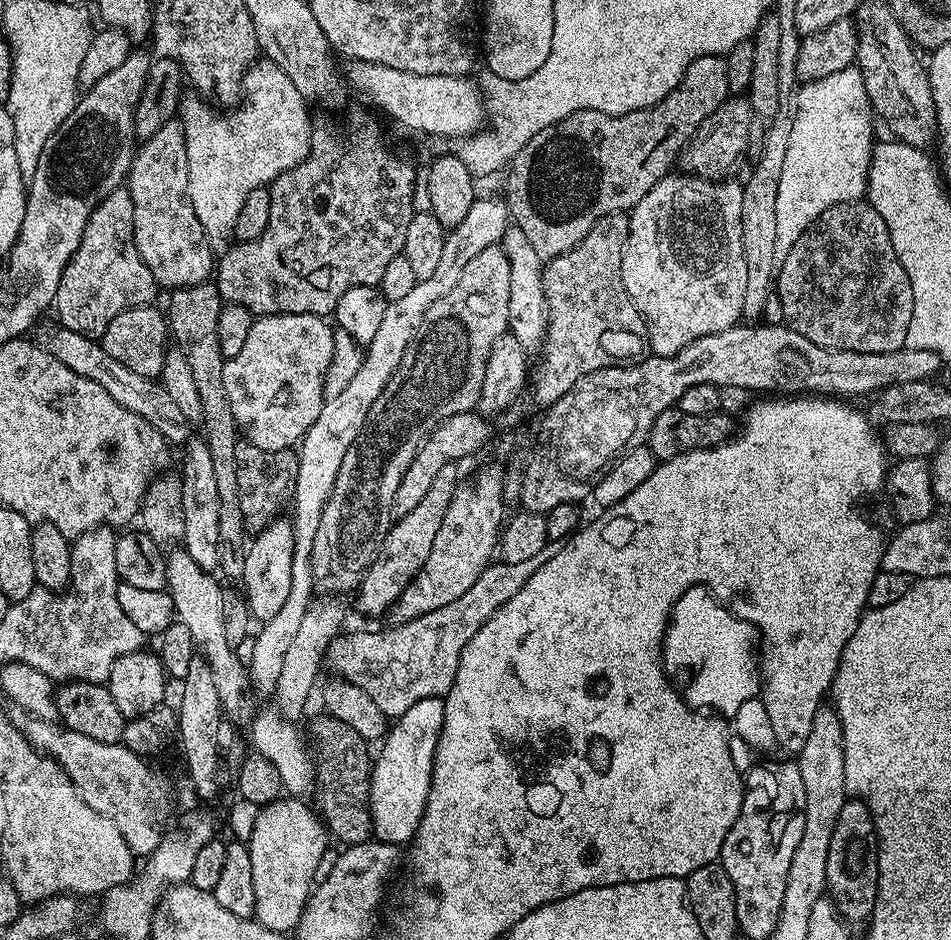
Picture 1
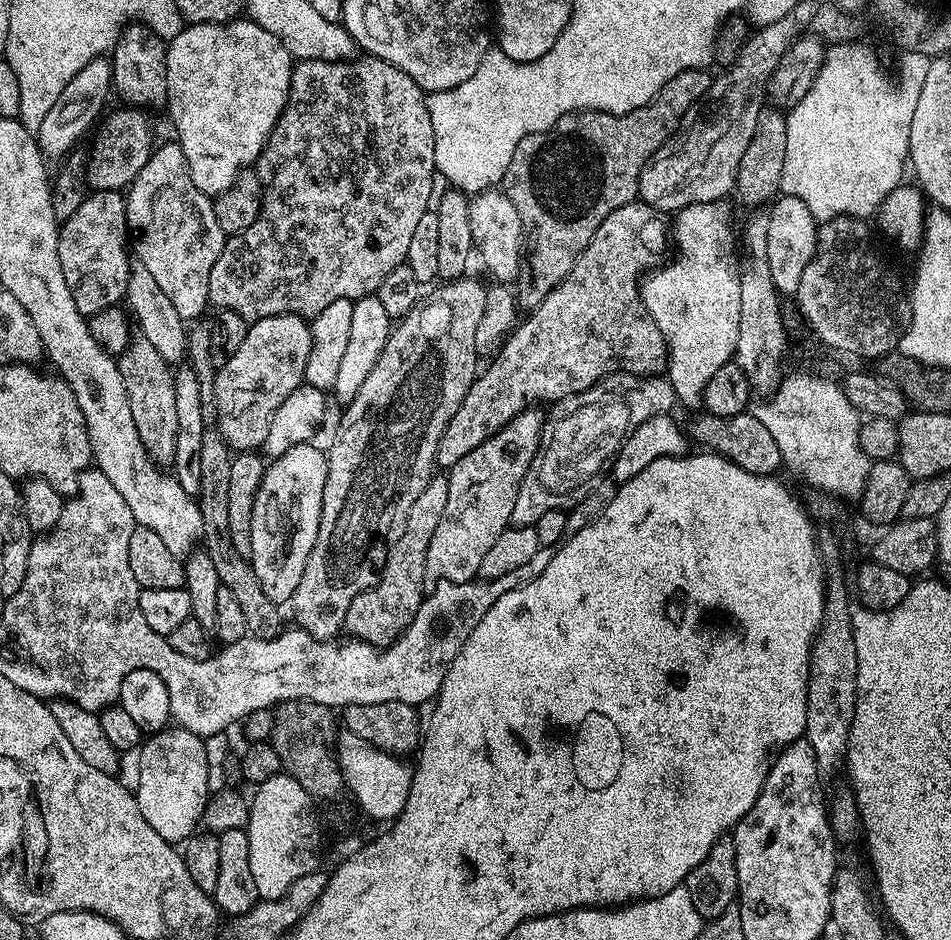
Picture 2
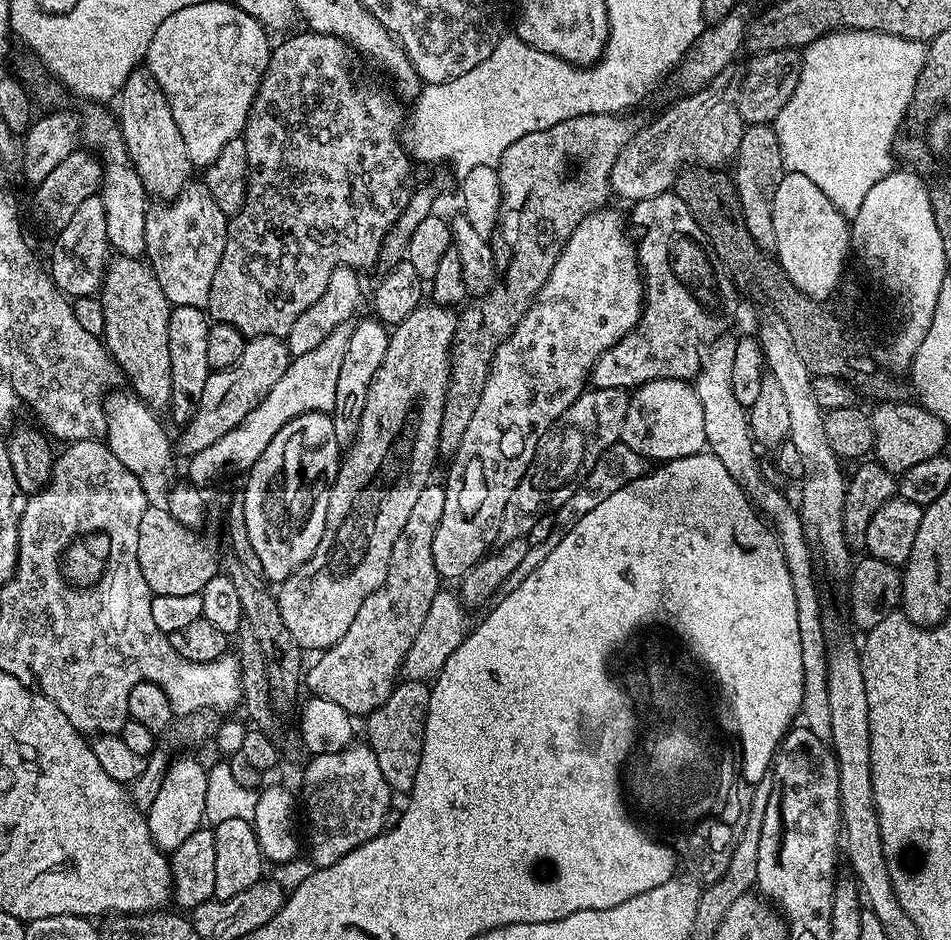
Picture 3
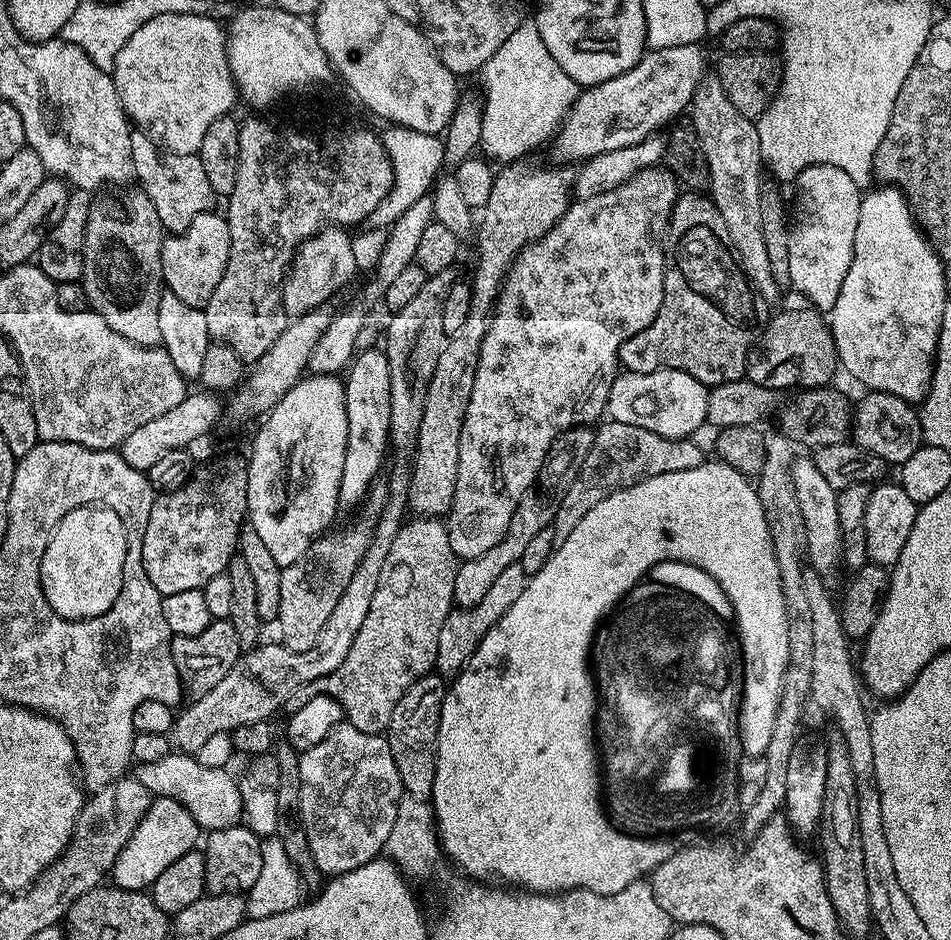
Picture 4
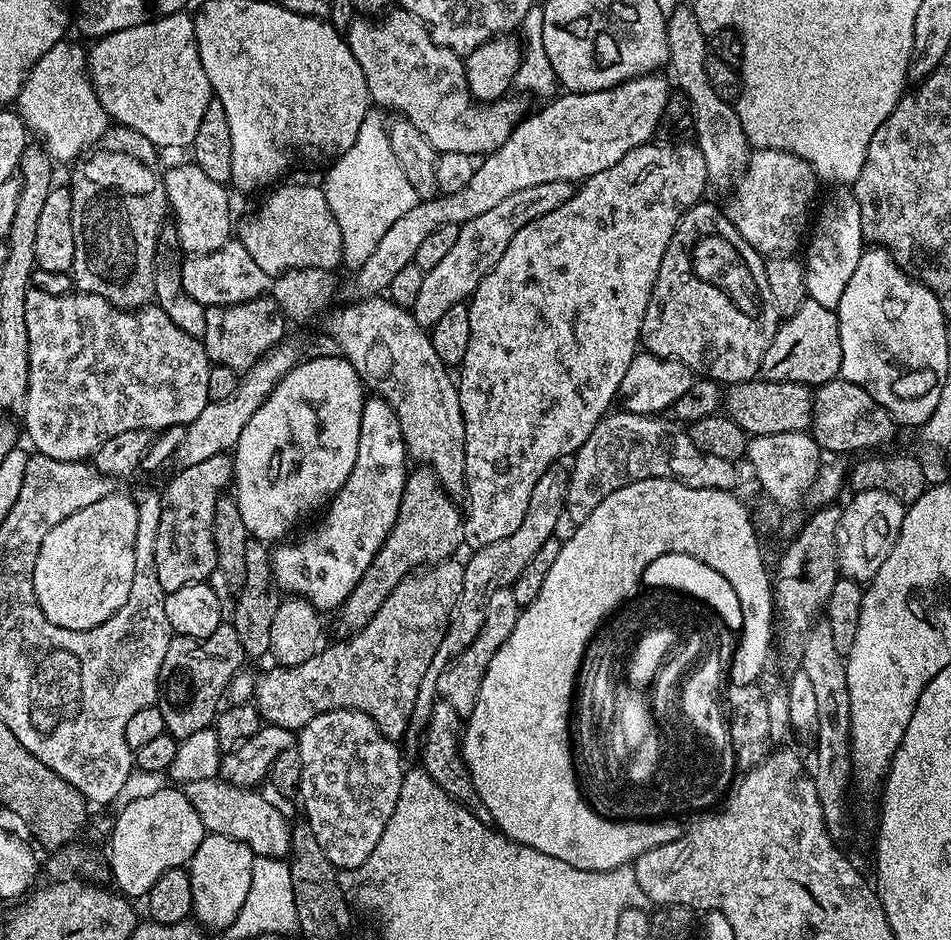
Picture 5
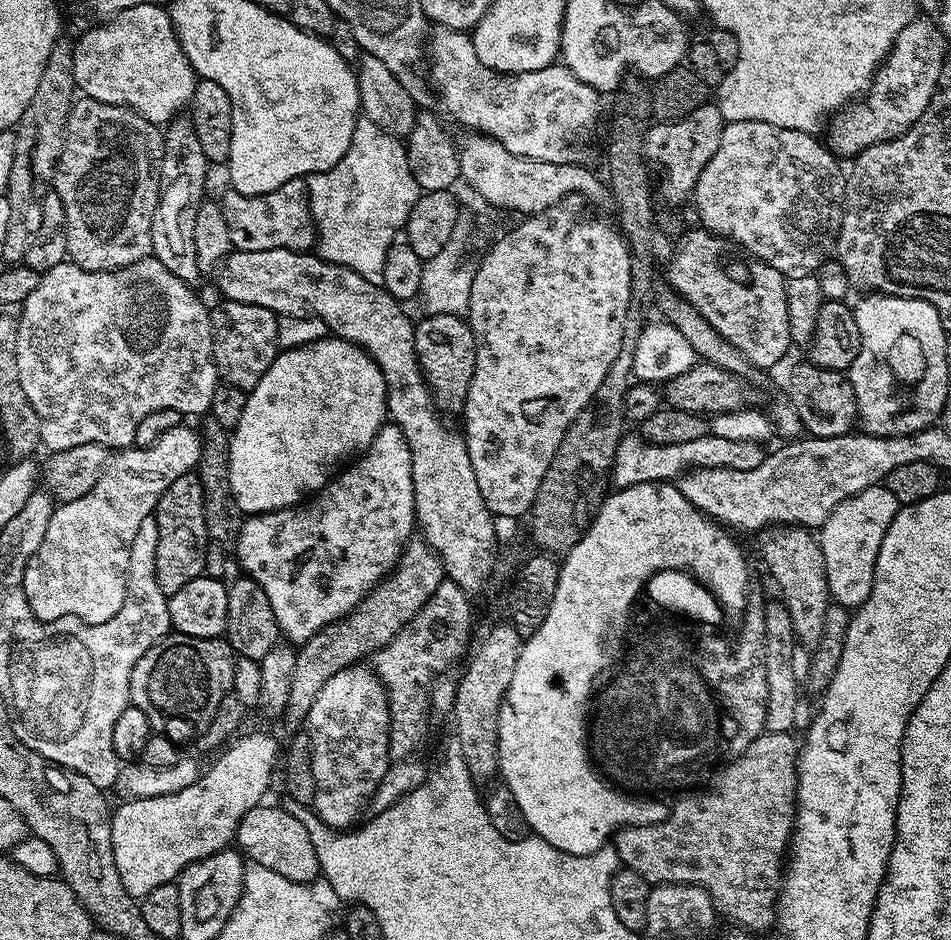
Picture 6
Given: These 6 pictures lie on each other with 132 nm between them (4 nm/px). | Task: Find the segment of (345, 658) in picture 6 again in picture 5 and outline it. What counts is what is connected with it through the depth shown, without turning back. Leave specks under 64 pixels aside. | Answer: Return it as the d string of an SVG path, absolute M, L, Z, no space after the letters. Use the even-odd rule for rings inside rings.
M416 466L409 471L402 490L398 518L386 542L338 609L340 617L336 620L336 628L340 634L351 634L364 628L366 622L378 614L378 606L386 602L394 586L398 586L398 582L402 582L412 572L421 566L431 566L457 555L456 551L460 544L465 543L465 539L464 518L461 509L456 509L456 504L457 501L440 485L431 468Z

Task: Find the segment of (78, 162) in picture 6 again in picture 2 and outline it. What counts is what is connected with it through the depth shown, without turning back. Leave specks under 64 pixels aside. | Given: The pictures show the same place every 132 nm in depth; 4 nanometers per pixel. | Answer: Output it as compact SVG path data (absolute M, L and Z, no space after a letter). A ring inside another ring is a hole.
M146 342L129 344L128 349L120 353L118 363L126 386L126 398L130 398L130 415L134 418L134 426L138 426L142 446L154 465L171 465L174 444L178 442L178 414L174 407L176 376L173 369L165 363L158 350Z

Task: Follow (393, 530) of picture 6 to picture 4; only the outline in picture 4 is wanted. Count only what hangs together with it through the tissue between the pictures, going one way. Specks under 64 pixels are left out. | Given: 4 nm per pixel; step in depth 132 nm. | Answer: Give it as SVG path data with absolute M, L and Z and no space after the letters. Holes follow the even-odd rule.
M379 347L359 353L346 369L344 401L346 402L346 462L342 466L340 503L352 508L368 492L384 464L384 451L390 448L390 366Z

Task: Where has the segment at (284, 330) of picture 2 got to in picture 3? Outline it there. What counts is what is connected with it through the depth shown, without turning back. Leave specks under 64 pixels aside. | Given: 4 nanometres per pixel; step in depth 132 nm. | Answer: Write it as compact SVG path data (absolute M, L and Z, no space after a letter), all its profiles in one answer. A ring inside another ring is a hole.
M253 336L245 343L242 358L226 370L209 371L206 386L202 389L202 402L188 424L179 429L180 437L175 437L174 448L181 457L187 458L206 450L213 442L218 442L222 434L234 430L270 394L274 382L286 374L290 363L287 343L278 336Z

